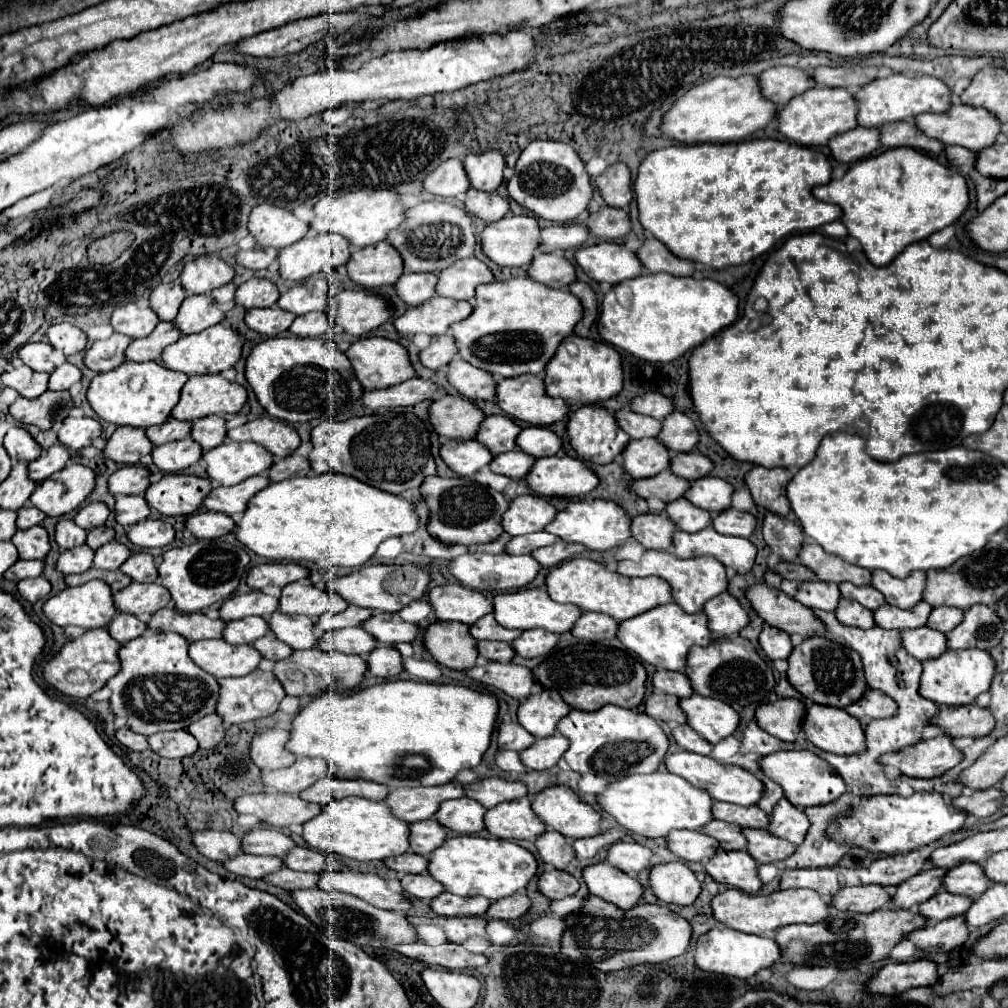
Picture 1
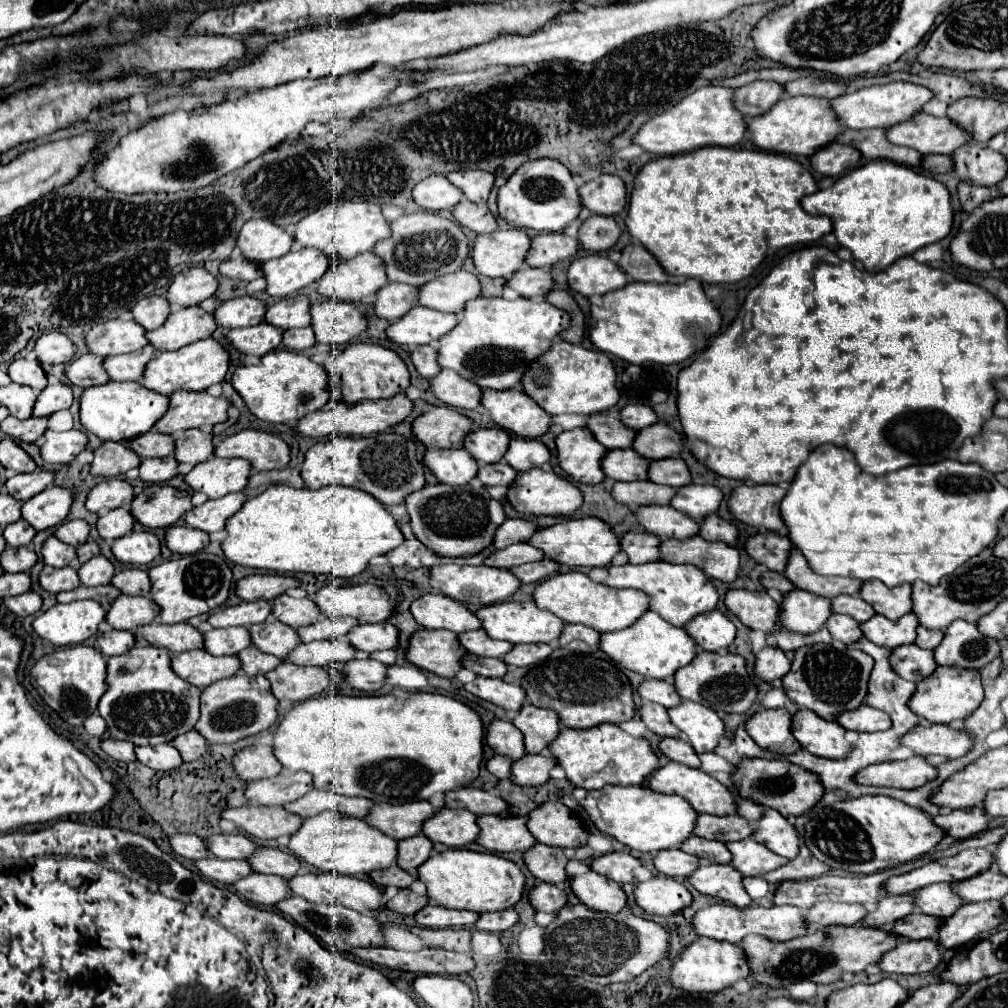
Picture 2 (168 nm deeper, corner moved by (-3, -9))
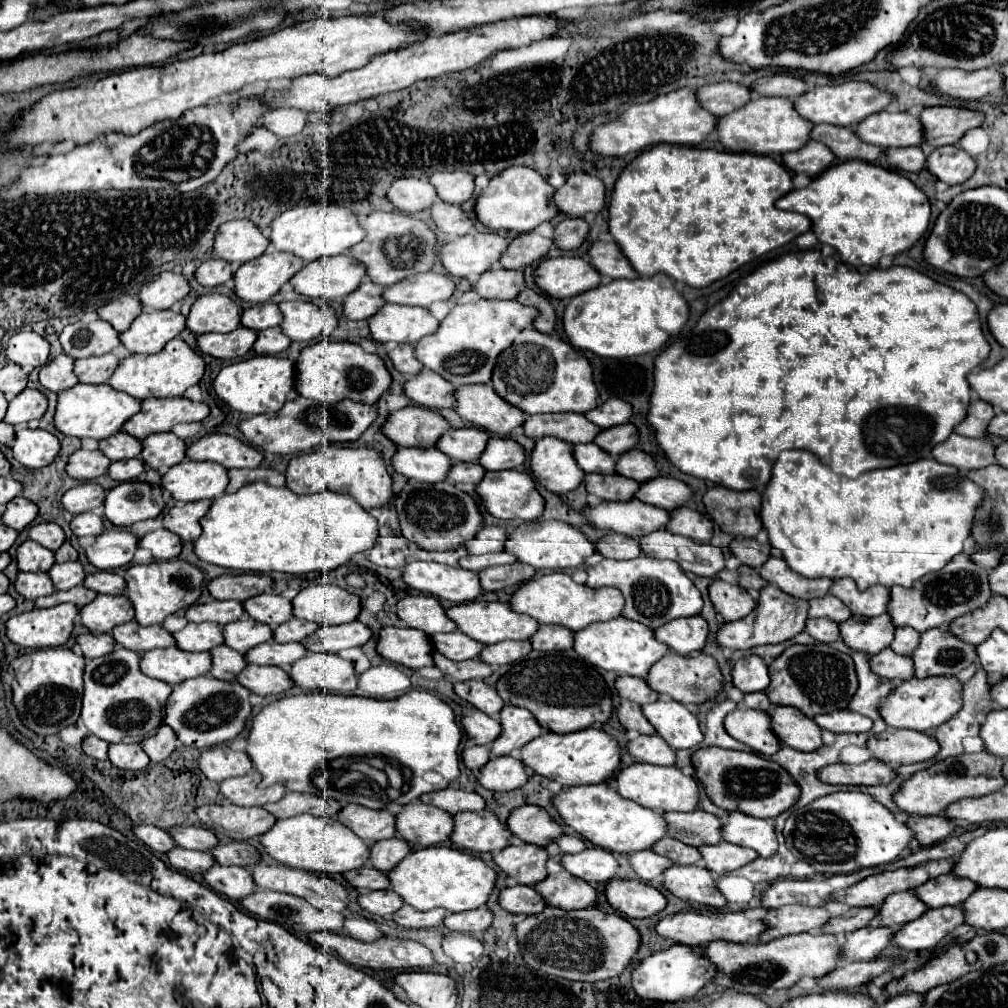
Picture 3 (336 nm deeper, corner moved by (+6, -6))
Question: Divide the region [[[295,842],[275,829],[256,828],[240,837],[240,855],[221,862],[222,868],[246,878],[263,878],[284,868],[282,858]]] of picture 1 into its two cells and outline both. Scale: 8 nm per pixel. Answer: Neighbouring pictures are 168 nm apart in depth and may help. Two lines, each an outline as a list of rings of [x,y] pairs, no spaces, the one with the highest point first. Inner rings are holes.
[[[256,828],[240,837],[240,848],[245,854],[264,855],[283,858],[295,842],[285,833],[275,829]]]
[[[243,852],[236,857],[226,859],[220,863],[224,870],[229,873],[235,874],[235,876],[246,877],[246,878],[263,878],[269,873],[279,871],[284,868],[282,858],[274,856],[264,855],[252,855],[245,854]]]

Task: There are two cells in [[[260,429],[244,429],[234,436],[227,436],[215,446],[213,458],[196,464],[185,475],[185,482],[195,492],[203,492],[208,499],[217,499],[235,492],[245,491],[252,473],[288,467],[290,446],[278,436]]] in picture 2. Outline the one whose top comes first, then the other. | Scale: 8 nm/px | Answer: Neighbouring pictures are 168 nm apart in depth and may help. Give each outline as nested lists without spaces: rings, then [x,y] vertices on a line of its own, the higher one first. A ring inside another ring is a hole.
[[[244,429],[234,436],[227,436],[215,446],[213,455],[224,459],[246,459],[252,464],[253,473],[288,467],[290,462],[290,446],[278,436],[260,429]]]
[[[213,458],[196,464],[185,475],[185,482],[195,492],[203,492],[208,499],[217,499],[235,492],[245,491],[252,464],[246,459]]]

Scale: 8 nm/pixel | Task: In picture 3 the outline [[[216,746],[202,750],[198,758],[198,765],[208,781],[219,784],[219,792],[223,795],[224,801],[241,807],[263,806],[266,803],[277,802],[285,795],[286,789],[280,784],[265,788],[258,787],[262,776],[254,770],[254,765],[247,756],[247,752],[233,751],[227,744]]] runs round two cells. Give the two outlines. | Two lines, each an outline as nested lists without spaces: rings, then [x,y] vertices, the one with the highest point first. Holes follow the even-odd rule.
[[[227,744],[216,745],[202,750],[198,765],[208,781],[220,784],[225,779],[247,775],[254,770],[254,765],[247,752],[233,751]]]
[[[253,770],[247,775],[225,779],[219,784],[219,792],[224,801],[241,807],[263,806],[277,802],[285,795],[286,789],[280,784],[258,787],[261,778],[260,773]]]

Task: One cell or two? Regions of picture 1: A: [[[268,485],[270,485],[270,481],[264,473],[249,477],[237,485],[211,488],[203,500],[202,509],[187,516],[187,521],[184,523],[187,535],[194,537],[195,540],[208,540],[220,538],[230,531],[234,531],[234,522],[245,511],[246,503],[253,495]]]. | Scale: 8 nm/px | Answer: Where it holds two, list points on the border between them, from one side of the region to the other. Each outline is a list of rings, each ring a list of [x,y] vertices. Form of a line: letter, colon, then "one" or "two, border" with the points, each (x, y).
A: two, border (202, 509), (228, 514), (235, 520)

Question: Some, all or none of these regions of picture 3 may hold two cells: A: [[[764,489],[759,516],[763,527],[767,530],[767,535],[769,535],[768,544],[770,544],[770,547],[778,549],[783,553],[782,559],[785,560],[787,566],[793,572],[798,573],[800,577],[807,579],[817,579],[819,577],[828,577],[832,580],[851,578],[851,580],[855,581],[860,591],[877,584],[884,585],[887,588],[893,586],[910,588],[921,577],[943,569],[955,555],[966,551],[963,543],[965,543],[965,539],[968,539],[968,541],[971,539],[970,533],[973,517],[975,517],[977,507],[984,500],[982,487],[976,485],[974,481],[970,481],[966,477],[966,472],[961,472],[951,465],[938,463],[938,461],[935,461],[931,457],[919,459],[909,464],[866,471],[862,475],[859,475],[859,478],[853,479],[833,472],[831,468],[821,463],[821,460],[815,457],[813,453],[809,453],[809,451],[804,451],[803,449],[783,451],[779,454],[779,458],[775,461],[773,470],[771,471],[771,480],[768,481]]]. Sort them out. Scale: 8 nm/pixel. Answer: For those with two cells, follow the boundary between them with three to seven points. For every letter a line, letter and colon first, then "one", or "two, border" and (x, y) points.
A: one

